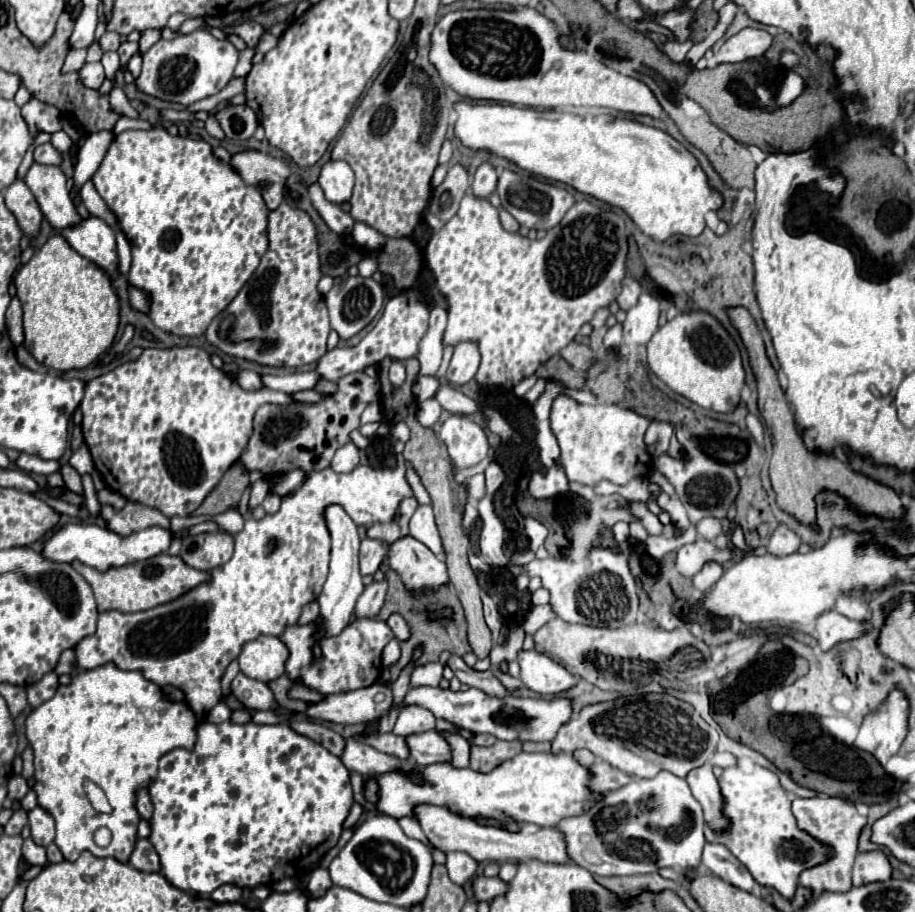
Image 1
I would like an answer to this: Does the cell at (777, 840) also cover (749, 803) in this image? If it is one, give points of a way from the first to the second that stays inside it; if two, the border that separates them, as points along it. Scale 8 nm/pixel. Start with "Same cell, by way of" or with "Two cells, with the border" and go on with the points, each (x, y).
Same cell, by way of (749, 821)

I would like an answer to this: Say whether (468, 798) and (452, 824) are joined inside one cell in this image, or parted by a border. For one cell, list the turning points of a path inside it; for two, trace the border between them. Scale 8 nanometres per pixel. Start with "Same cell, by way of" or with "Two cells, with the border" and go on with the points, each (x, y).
Two cells, with the border (414, 818), (414, 809), (417, 806), (432, 804), (447, 808), (449, 812), (465, 818), (478, 819)

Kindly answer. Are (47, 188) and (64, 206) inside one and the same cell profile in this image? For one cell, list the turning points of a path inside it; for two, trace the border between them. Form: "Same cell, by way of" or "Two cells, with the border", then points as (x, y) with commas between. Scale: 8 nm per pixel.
Same cell, by way of (58, 198)

